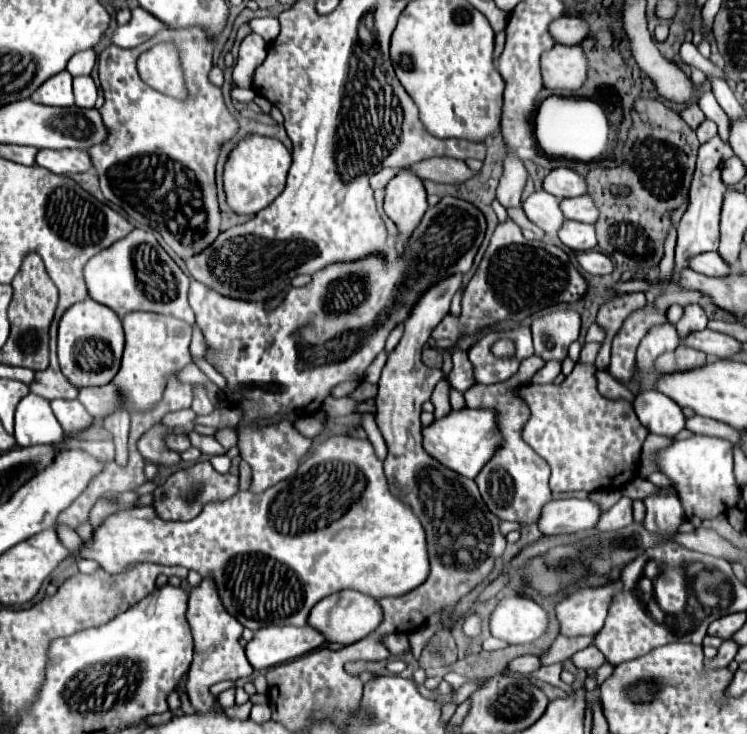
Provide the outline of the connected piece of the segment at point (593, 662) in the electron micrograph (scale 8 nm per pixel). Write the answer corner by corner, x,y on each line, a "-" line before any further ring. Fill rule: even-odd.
588,646
588,648
584,648
584,650
580,650
580,652
576,652
574,656
572,656
572,662
574,662
574,666
576,668
580,668
580,670
598,670
602,664
606,664
608,660
600,654
600,650
598,648
594,648
594,646

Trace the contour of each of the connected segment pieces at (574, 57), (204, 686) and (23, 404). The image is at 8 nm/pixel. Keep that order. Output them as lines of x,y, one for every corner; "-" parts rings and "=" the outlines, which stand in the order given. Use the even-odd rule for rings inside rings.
560,46
546,50
540,58
546,90
578,90
588,76
588,60
580,46
=
202,578
202,582
190,590
190,602
188,602
188,622
194,636
194,660
188,672
186,692
190,696
192,706
198,712
210,712
212,710
212,694
210,686
222,680
238,680
246,678
254,672
254,668
246,662
244,648
240,646
240,636
244,626
232,618
224,610
224,604
220,602
220,596
216,594
216,586
212,586
212,578
=
30,392
20,400
16,408
14,438
18,446
52,444
64,438
64,432
46,398
40,398
38,394

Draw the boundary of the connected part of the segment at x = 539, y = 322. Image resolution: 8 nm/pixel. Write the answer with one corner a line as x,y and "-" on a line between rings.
552,310
532,322
536,356
564,362
568,348
580,334
580,316
574,310

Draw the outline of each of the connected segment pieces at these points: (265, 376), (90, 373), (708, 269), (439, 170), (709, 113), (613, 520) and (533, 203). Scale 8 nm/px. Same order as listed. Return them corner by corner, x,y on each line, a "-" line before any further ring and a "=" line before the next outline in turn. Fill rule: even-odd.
442,198
434,208
428,208
420,226
412,234
404,254
394,262
384,262
380,256
368,256
350,264
332,264
312,276
312,282
302,288
290,288
284,300
274,308
266,310
266,302
240,302
216,294
202,282
192,280
188,302
196,314
206,342
206,360
226,378
230,392
242,394
242,420
238,422
238,448
240,457
251,467
251,492
264,492
276,482
292,476
302,456
310,450
312,440
304,438
294,430
289,421
282,421
262,428
252,427
257,418
272,418
277,414
286,415
300,412
313,413
319,410
330,390
346,380
362,380
366,368
384,350
384,342
392,328
404,322
420,298
420,294
440,278
456,272
468,272
474,256
484,240
486,220
482,212
470,202
458,198
=
84,298
78,304
70,306
58,326
58,360
62,374
76,388
86,386
104,386
112,382
118,374
120,360
124,350
124,332
122,322
108,306
=
704,252
704,254
698,254
698,256
692,256
688,260
688,266
694,270
694,272
700,272
700,274
706,274
706,276
726,276
730,274
730,266
718,256
718,252
=
428,158
424,162
406,166
406,170
412,170
412,174
416,174
422,180
444,184
462,184
468,178
476,176
476,172
472,172
462,160
456,158
=
704,86
704,88
700,90
698,106
702,108
702,112
704,112
704,116
706,116
708,120
716,122
718,134
724,138
724,142
728,142
728,126
730,126
730,120
728,120
728,116
724,114
724,110
720,108
720,104
716,102
710,86
=
622,496
608,512
604,512
596,524
596,530
620,530
632,522
632,500
=
538,190
534,194
530,194
524,202
524,214
528,216
528,220
532,224
536,224
538,228
542,228
546,234
556,234
564,222
564,216
560,214
560,206
558,206
558,198

